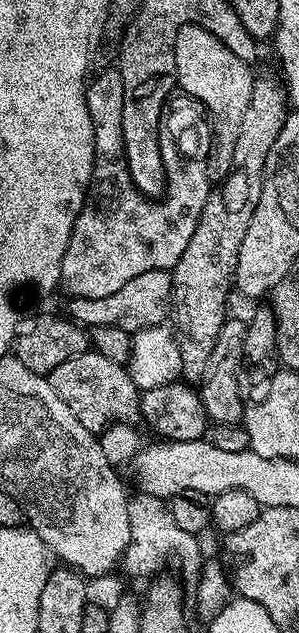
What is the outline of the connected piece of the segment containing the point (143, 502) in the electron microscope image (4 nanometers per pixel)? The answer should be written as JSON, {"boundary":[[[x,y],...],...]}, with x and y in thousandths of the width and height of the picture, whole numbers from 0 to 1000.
{"boundary":[[[452,779],[428,787],[425,804],[431,807],[438,858],[411,875],[405,885],[408,900],[425,900],[438,908],[518,912],[548,900],[545,889],[559,889],[575,883],[599,894],[602,905],[595,904],[595,907],[615,916],[622,916],[619,913],[639,915],[635,918],[662,916],[686,888],[679,870],[666,866],[669,853],[656,847],[619,842],[619,836],[602,836],[579,825],[579,810],[569,799],[548,790],[508,782]]]}

